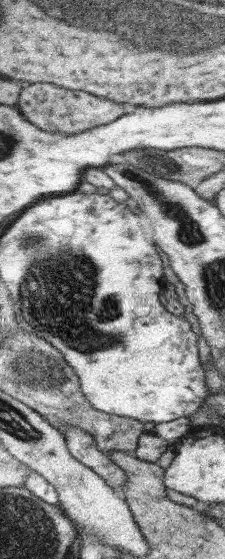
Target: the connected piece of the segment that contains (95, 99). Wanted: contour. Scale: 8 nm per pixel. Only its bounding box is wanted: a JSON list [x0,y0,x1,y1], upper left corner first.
[18,83,137,135]

